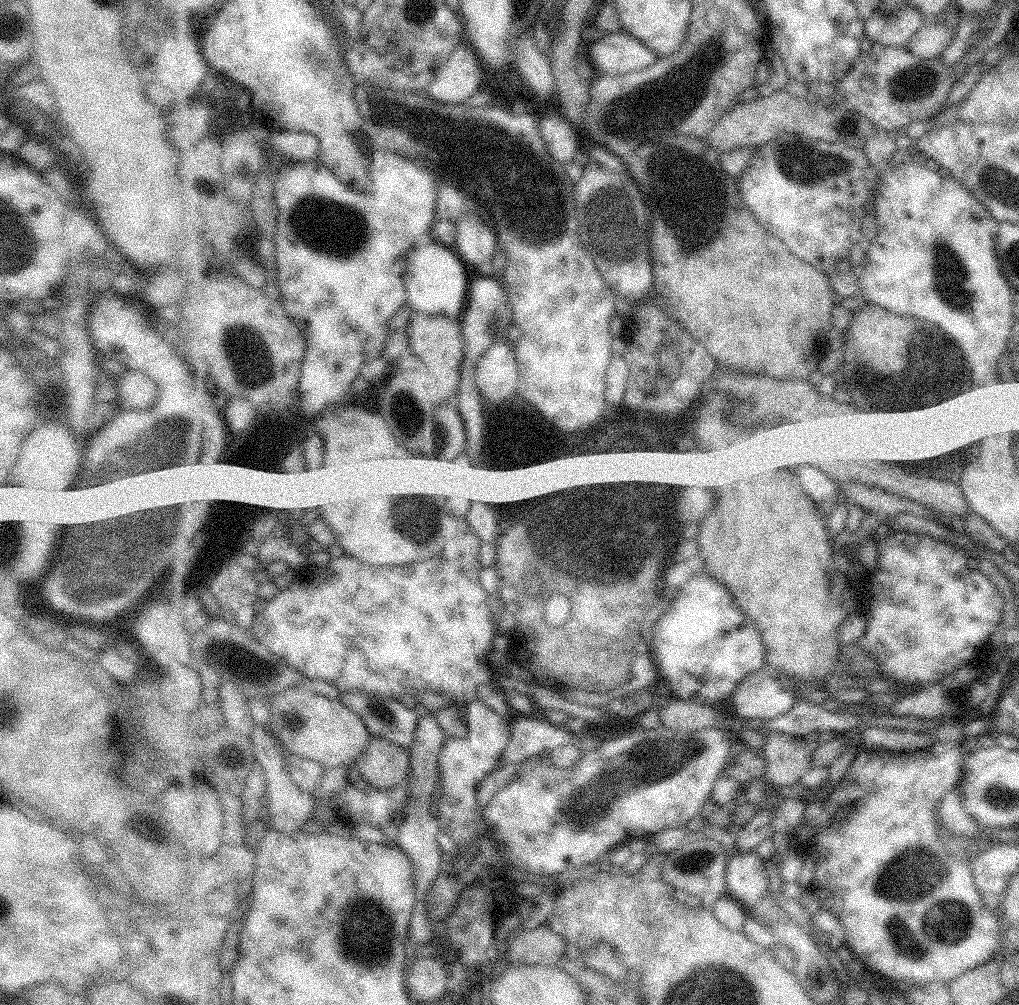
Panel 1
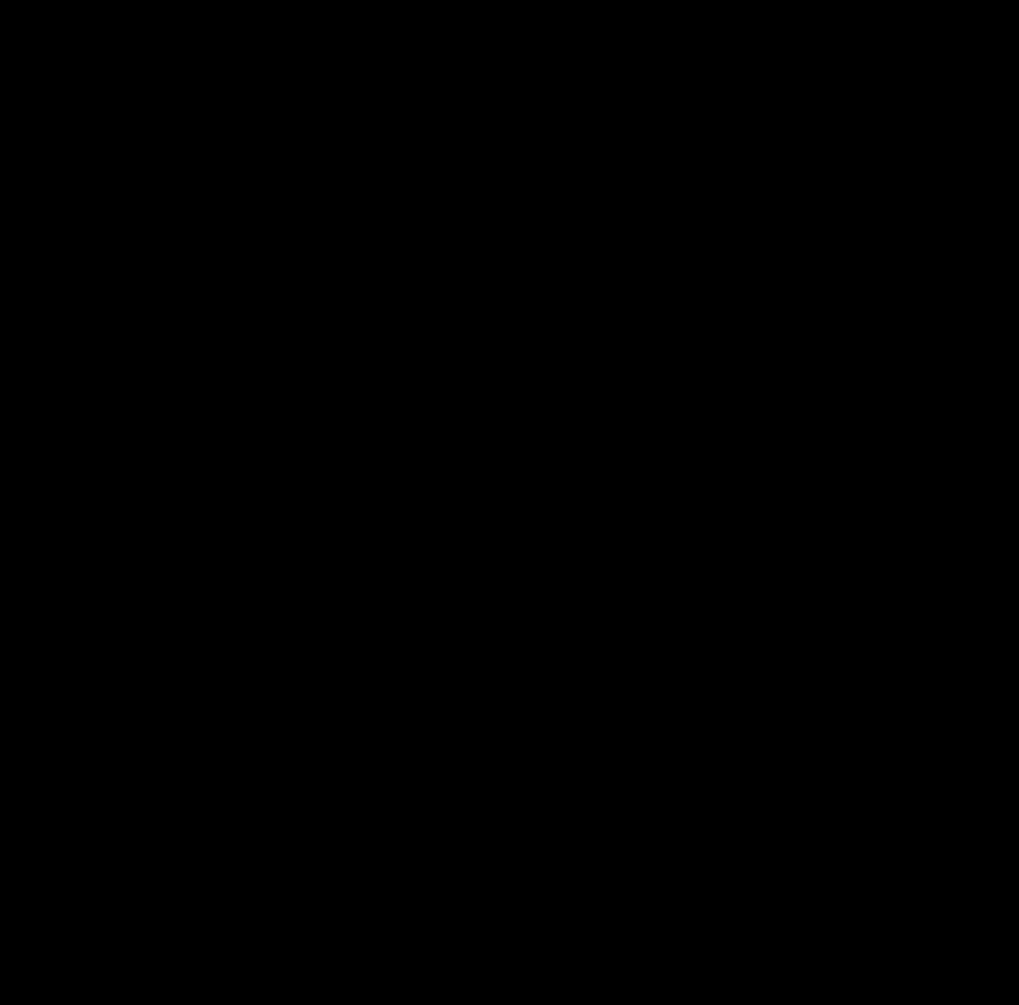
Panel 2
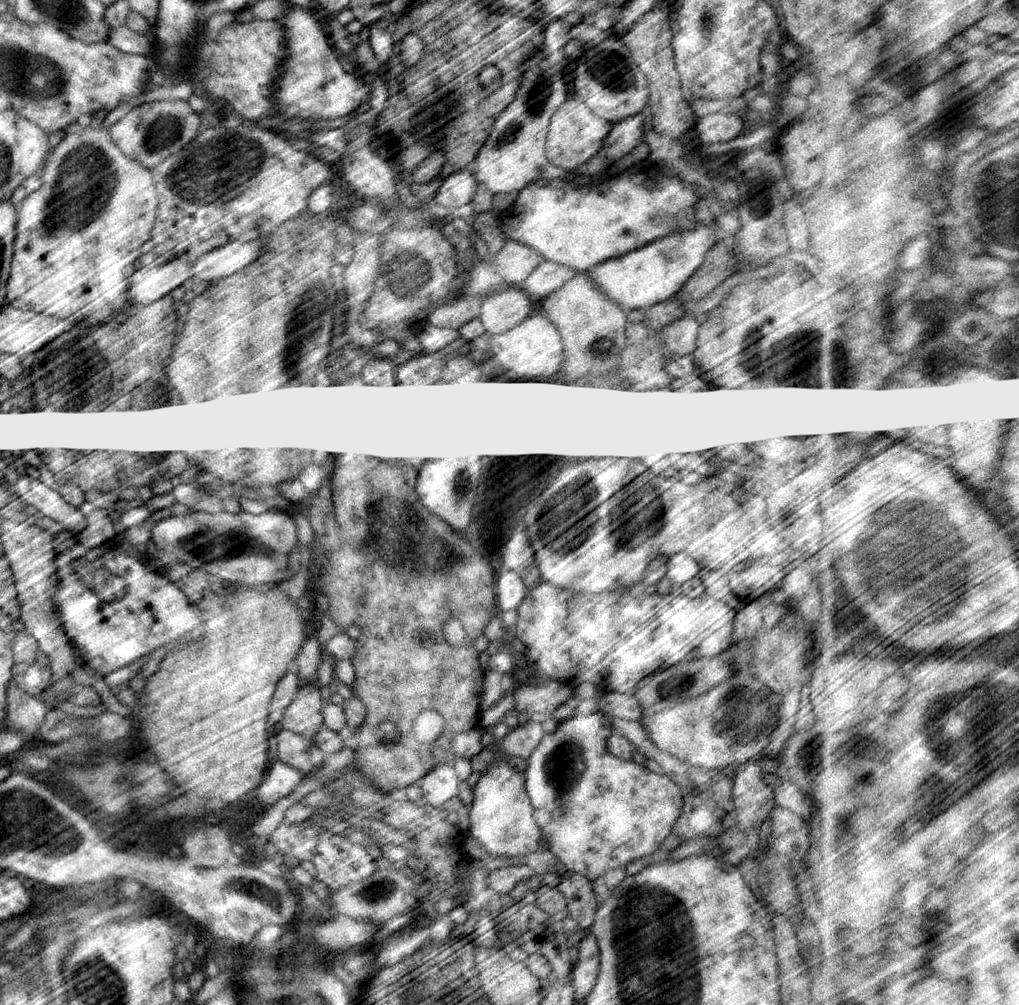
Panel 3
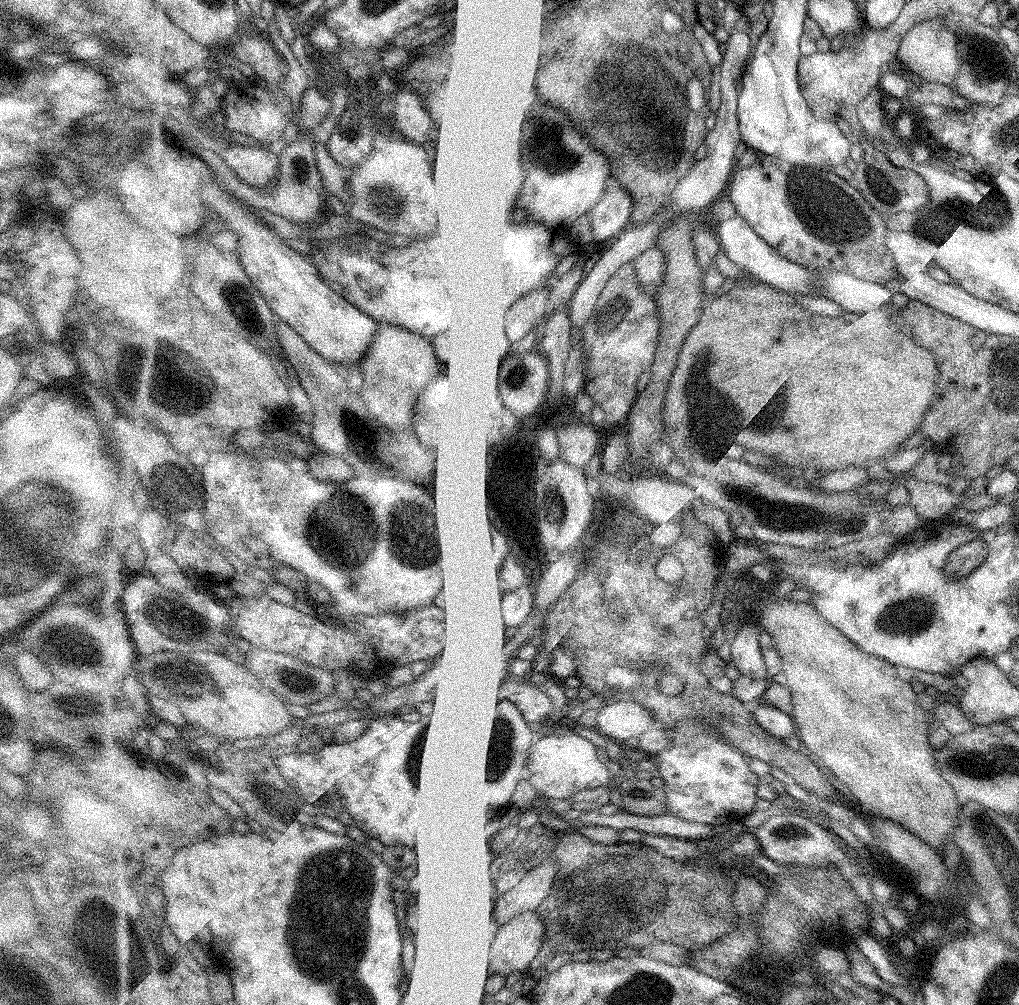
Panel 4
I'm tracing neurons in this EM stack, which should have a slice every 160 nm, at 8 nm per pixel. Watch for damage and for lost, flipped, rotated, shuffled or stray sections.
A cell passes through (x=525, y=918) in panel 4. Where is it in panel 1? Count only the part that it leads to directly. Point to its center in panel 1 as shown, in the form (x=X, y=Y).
(x=530, y=996)

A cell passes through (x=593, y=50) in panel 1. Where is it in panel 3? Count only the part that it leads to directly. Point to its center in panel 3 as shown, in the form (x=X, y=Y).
(x=314, y=86)

